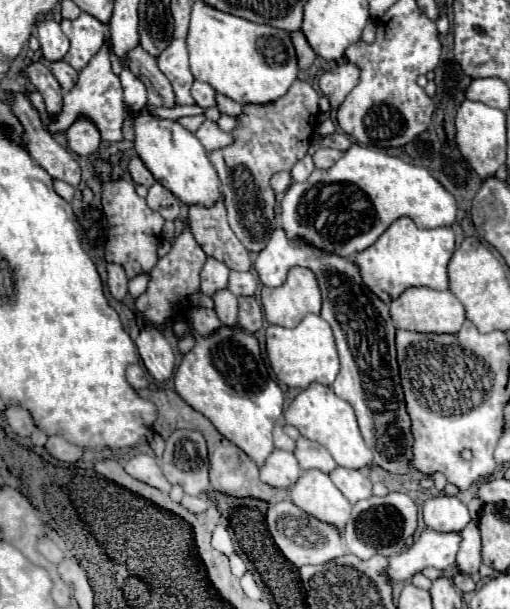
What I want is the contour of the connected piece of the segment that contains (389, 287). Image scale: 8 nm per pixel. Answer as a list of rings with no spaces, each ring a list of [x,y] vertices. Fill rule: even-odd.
[[[399,217],[369,249],[355,255],[365,285],[385,303],[397,299],[407,287],[429,287],[445,291],[447,263],[455,251],[455,233],[451,227],[419,229],[409,217]]]

